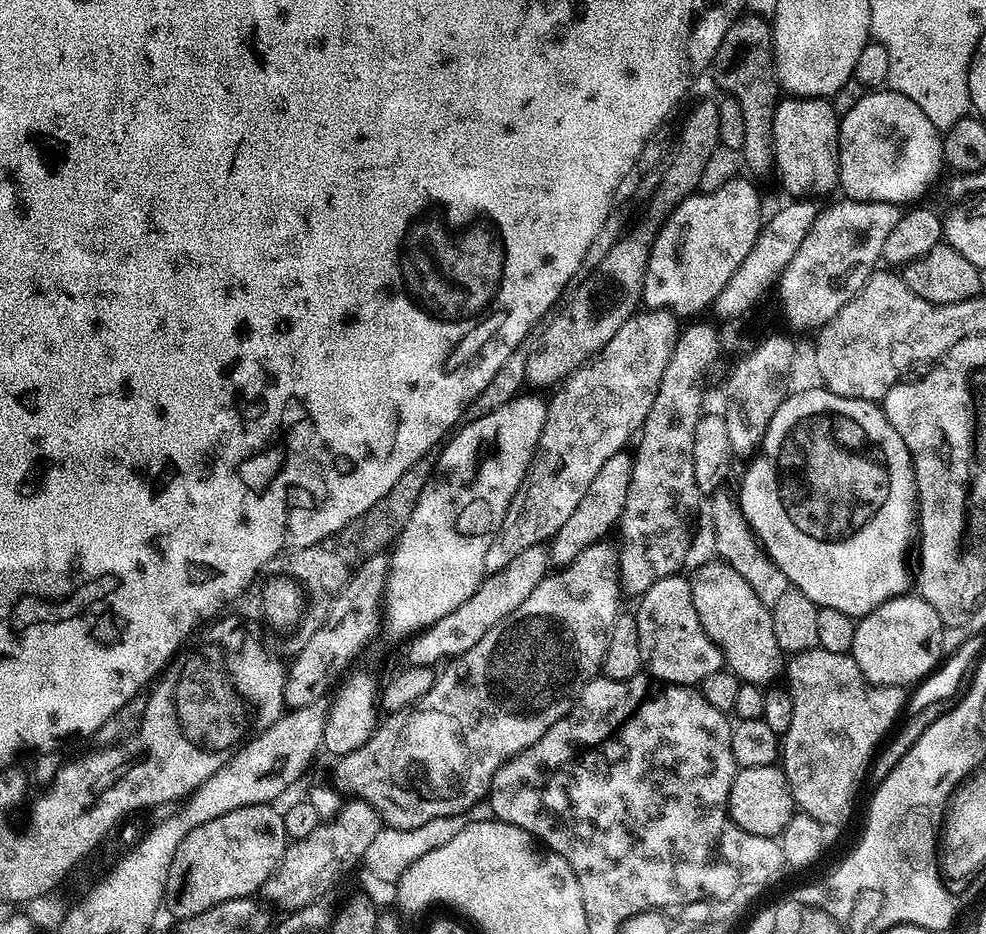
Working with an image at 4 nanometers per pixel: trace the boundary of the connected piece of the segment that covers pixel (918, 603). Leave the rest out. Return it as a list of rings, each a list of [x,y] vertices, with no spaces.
[[[919,594],[895,596],[893,600],[879,604],[868,615],[859,617],[850,655],[870,684],[899,688],[916,686],[940,664],[940,642],[944,631],[946,625],[938,618],[938,610]]]

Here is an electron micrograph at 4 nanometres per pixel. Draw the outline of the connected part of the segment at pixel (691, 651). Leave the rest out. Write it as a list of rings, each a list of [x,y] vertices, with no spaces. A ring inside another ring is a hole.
[[[677,574],[662,578],[639,597],[637,604],[640,605],[634,608],[638,650],[640,663],[653,680],[696,686],[706,674],[714,674],[725,667],[724,655],[702,630],[692,606],[692,587],[682,577]]]

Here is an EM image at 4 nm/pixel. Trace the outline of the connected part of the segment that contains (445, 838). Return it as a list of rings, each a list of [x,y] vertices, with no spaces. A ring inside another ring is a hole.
[[[481,802],[470,806],[470,810],[466,810],[462,814],[434,818],[430,822],[425,822],[423,826],[414,826],[414,830],[398,830],[382,826],[378,830],[378,834],[374,834],[370,846],[366,849],[362,861],[363,867],[368,867],[368,872],[374,879],[381,880],[388,886],[395,885],[396,881],[400,879],[401,873],[414,862],[418,862],[418,858],[422,858],[422,854],[430,854],[430,850],[438,850],[438,846],[446,846],[446,842],[450,842],[450,838],[454,838],[454,834],[458,834],[458,830],[462,830],[467,824],[490,819],[493,819],[491,806],[486,802]]]

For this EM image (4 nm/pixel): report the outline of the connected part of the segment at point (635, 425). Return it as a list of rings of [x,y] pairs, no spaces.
[[[663,308],[637,311],[636,315],[622,322],[618,334],[614,334],[614,338],[606,342],[601,355],[571,372],[551,393],[552,400],[547,401],[546,422],[536,443],[532,464],[506,510],[506,518],[502,518],[502,526],[493,535],[490,550],[486,550],[485,573],[500,571],[521,554],[522,550],[551,541],[556,532],[562,530],[562,522],[566,522],[566,518],[574,514],[578,502],[582,502],[582,494],[586,494],[590,482],[594,482],[594,474],[602,470],[604,463],[614,453],[625,447],[624,443],[628,439],[631,441],[639,433],[646,414],[650,414],[650,406],[654,406],[666,362],[670,362],[670,354],[676,345],[676,323],[677,317]]]

